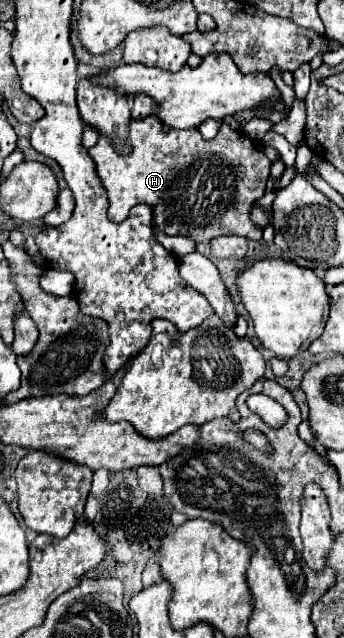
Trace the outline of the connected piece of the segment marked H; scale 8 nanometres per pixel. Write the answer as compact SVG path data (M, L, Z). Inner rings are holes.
M149 115L141 121L131 121L131 133L129 133L133 151L131 155L117 155L115 147L109 143L105 135L99 137L99 141L89 149L89 155L95 161L97 175L107 191L109 199L109 215L113 223L123 223L137 203L145 203L153 207L153 225L159 227L165 235L179 235L183 227L195 229L195 243L211 241L219 235L245 235L247 239L259 241L261 229L253 225L249 219L251 205L263 197L271 161L265 157L261 145L257 147L251 139L247 139L241 131L231 129L227 123L223 123L217 137L211 141L205 141L199 133L199 129L185 129L185 131L163 131L161 121L155 115Z

